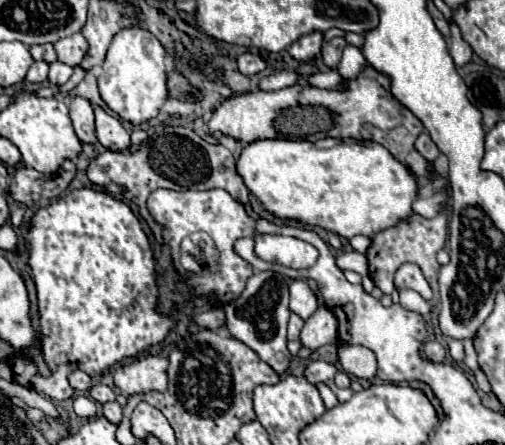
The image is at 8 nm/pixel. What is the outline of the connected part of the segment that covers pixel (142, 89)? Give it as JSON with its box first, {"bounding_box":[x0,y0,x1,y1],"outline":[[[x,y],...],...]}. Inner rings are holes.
{"bounding_box":[98,26,166,124],"outline":[[[140,26],[120,30],[108,48],[102,64],[102,76],[98,78],[100,96],[110,110],[132,124],[142,124],[154,118],[166,100],[166,50],[160,40]]]}

